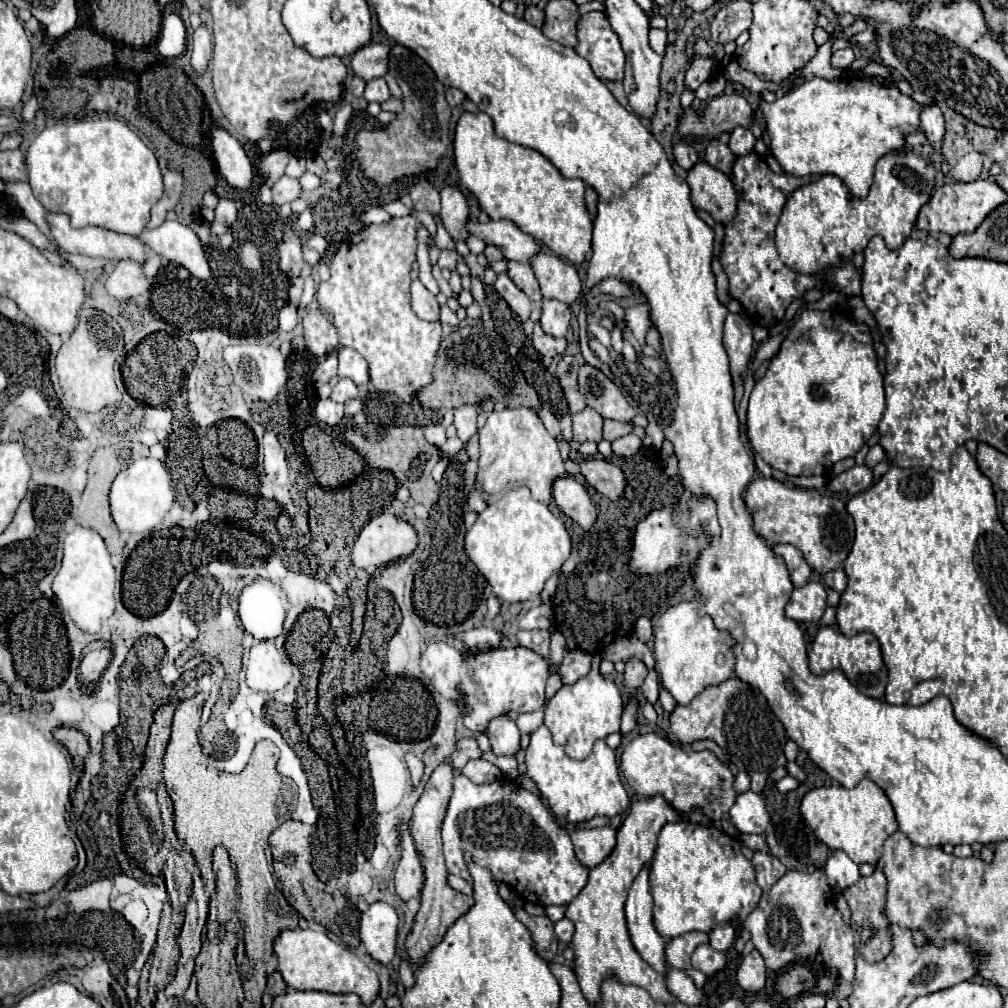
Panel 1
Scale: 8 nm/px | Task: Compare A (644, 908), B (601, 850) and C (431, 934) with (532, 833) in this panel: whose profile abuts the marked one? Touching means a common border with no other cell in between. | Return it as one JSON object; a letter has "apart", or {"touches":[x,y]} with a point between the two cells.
{"A":"apart","B":{"touches":[575,853]},"C":{"touches":[441,825]}}

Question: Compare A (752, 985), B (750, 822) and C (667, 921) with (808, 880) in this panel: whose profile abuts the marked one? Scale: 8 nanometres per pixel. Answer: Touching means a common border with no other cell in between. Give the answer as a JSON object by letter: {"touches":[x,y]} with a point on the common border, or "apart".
{"A":{"touches":[761,956]},"B":"apart","C":{"touches":[754,908]}}

